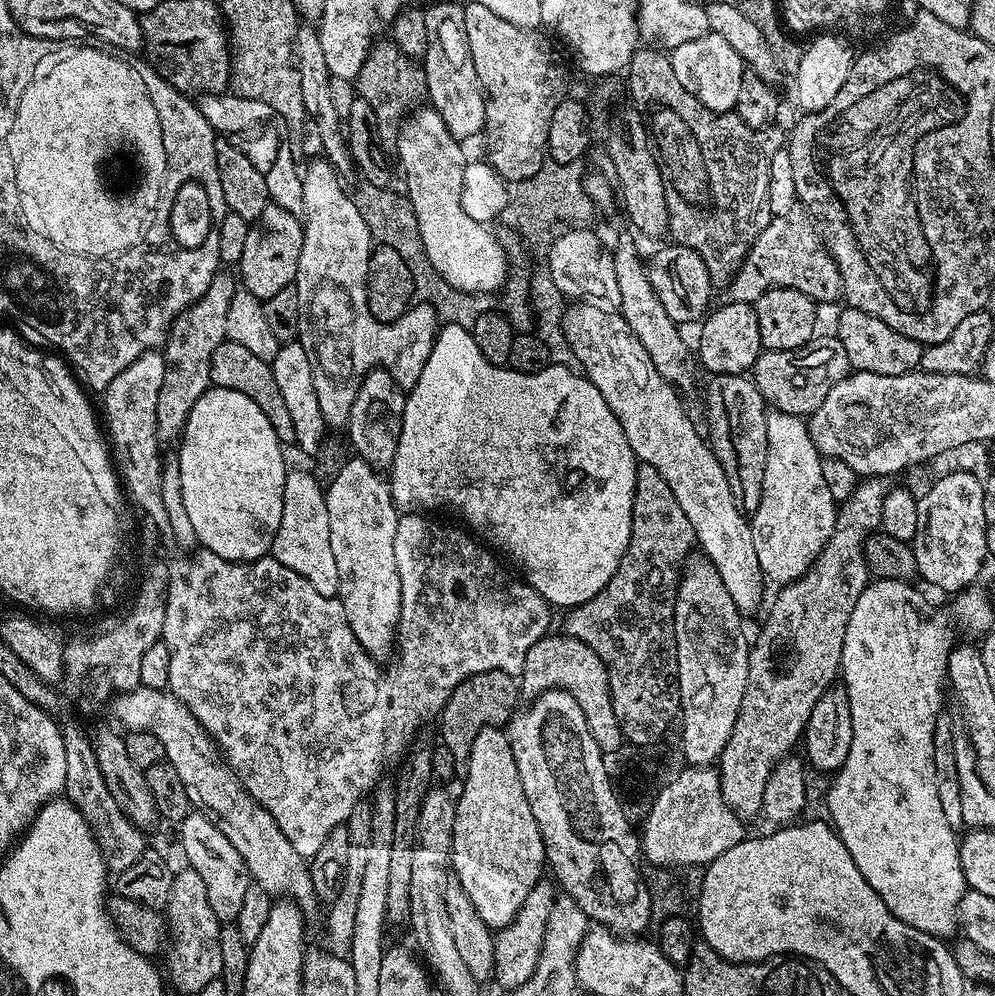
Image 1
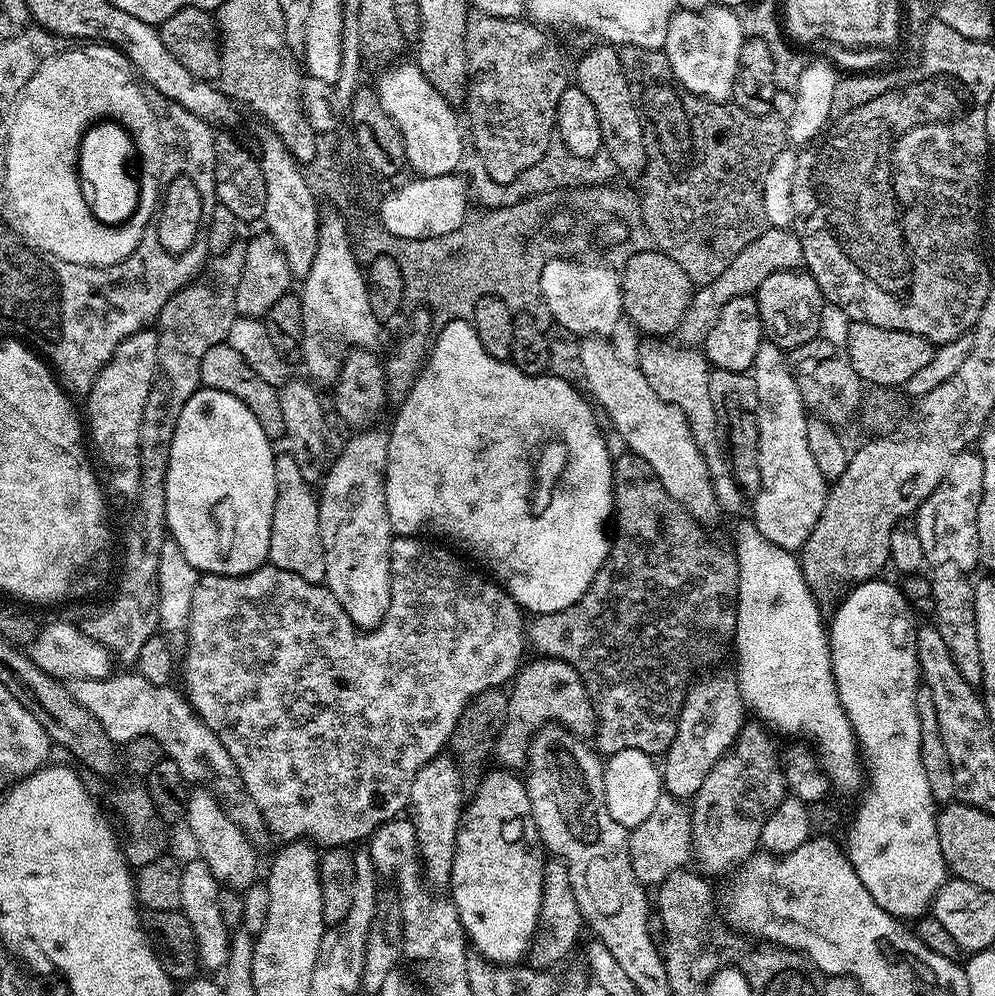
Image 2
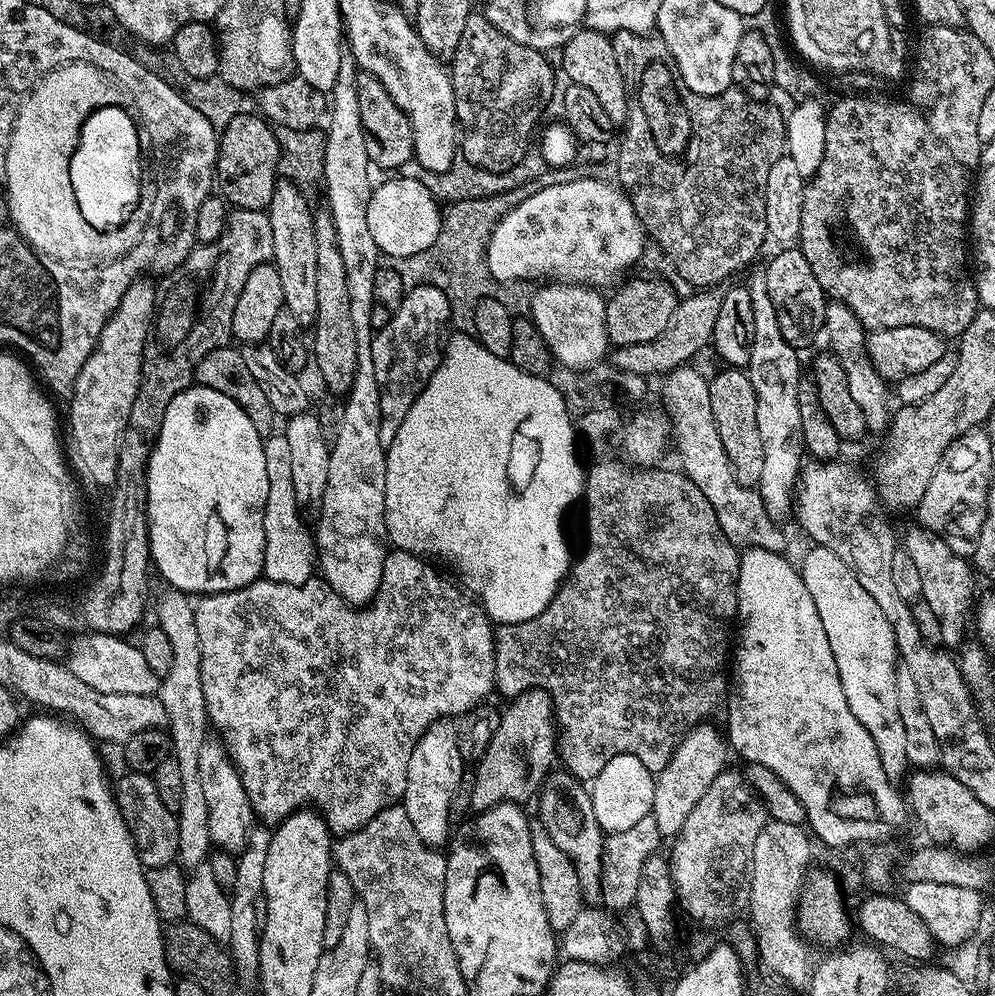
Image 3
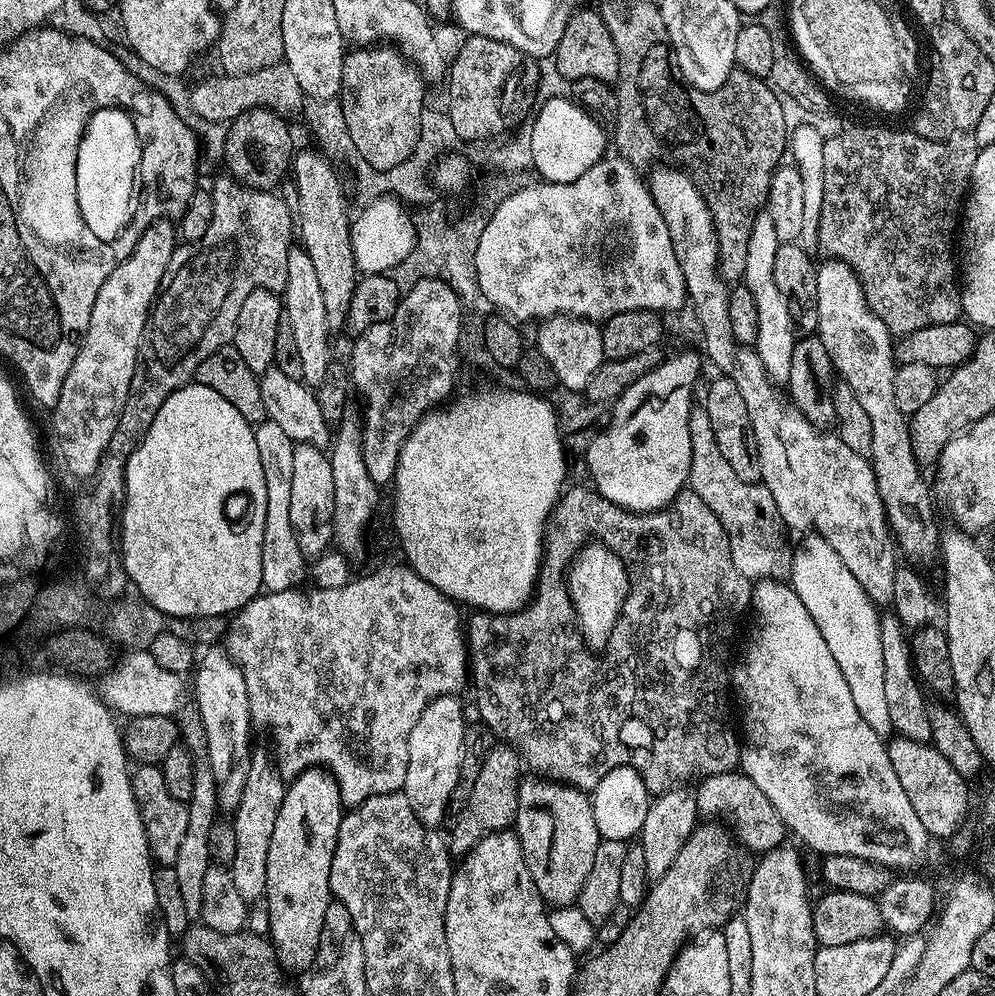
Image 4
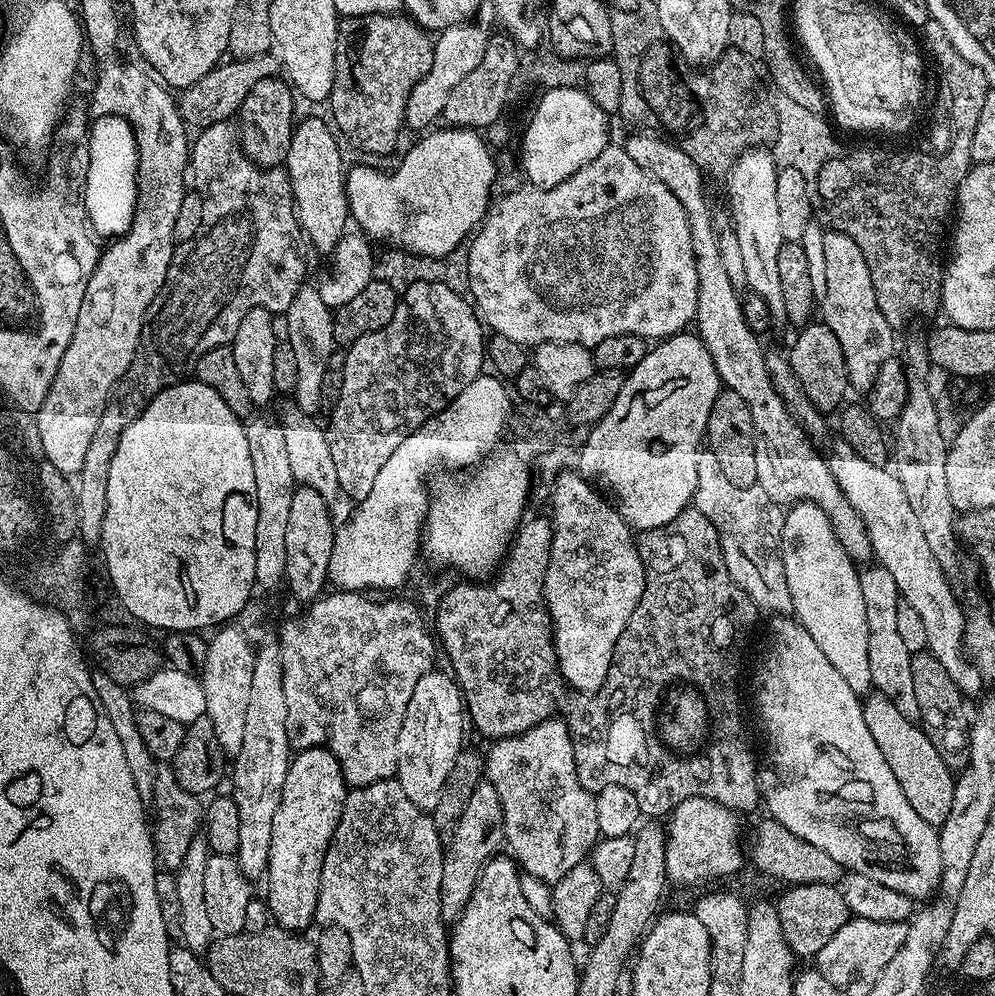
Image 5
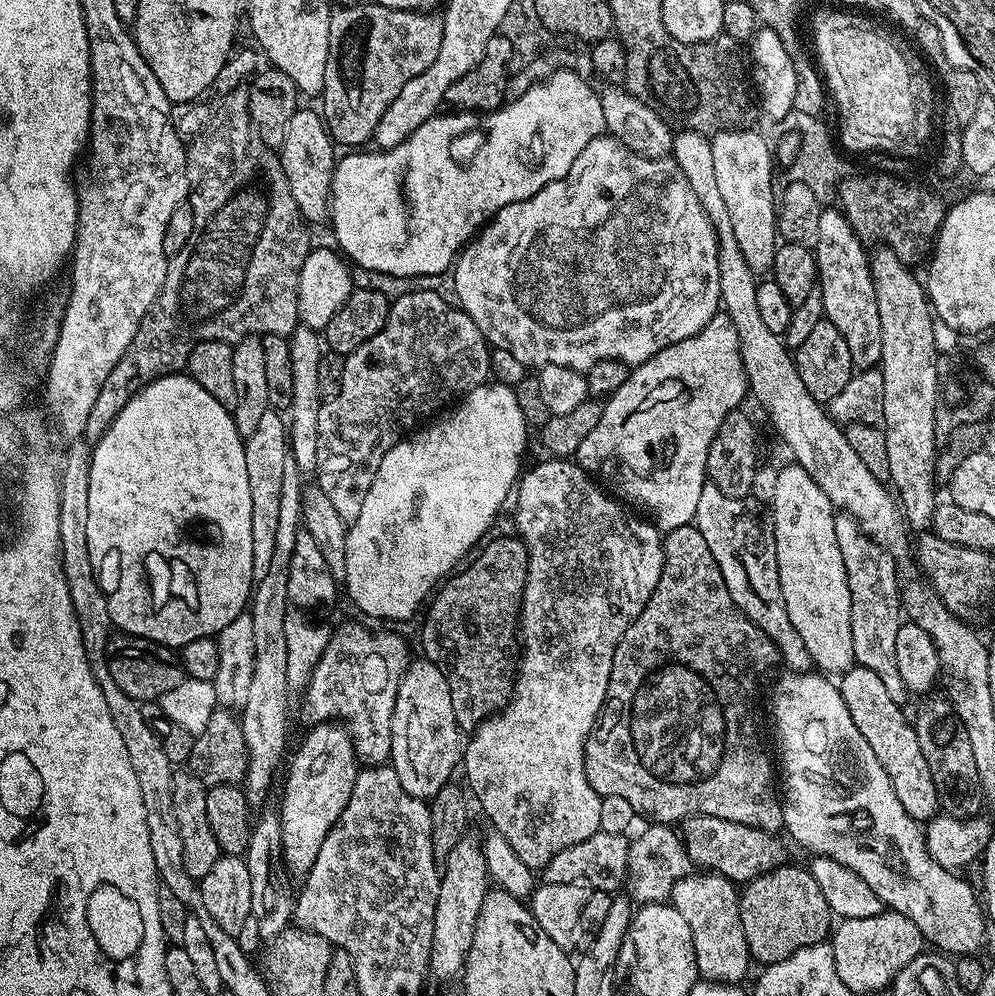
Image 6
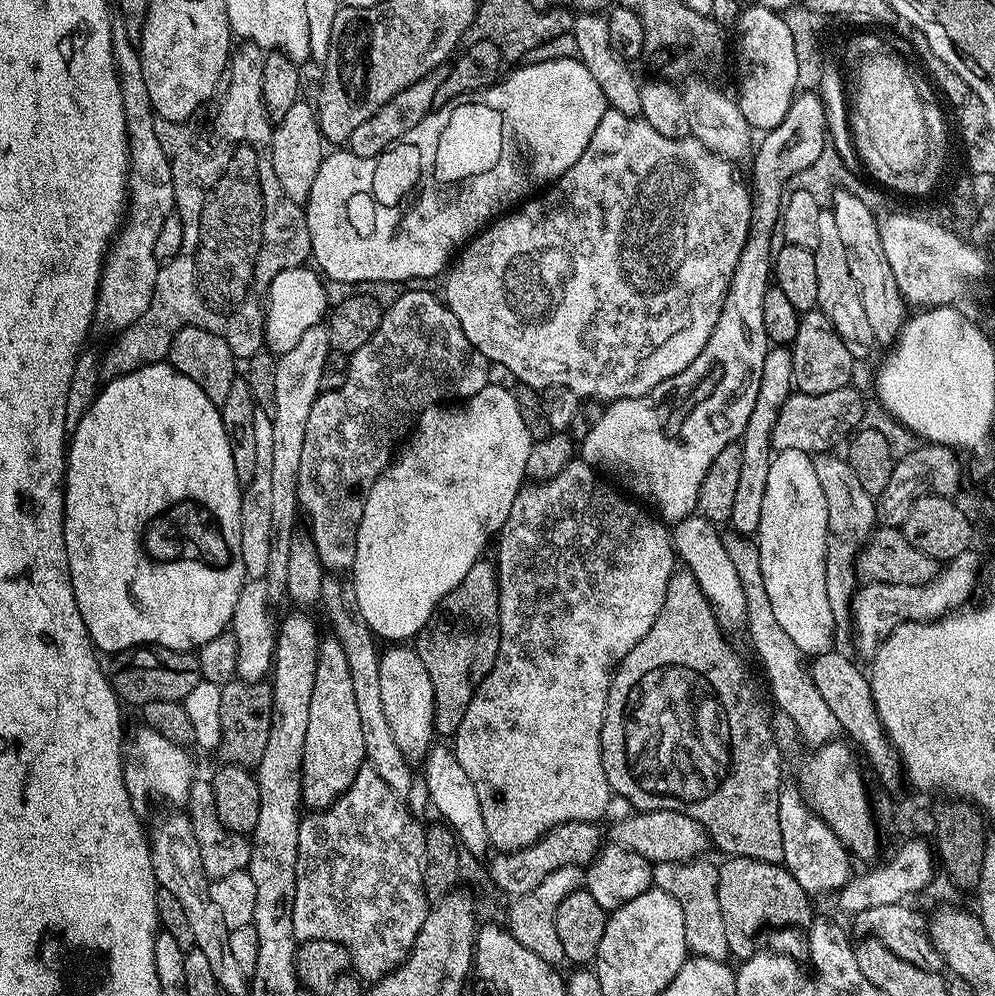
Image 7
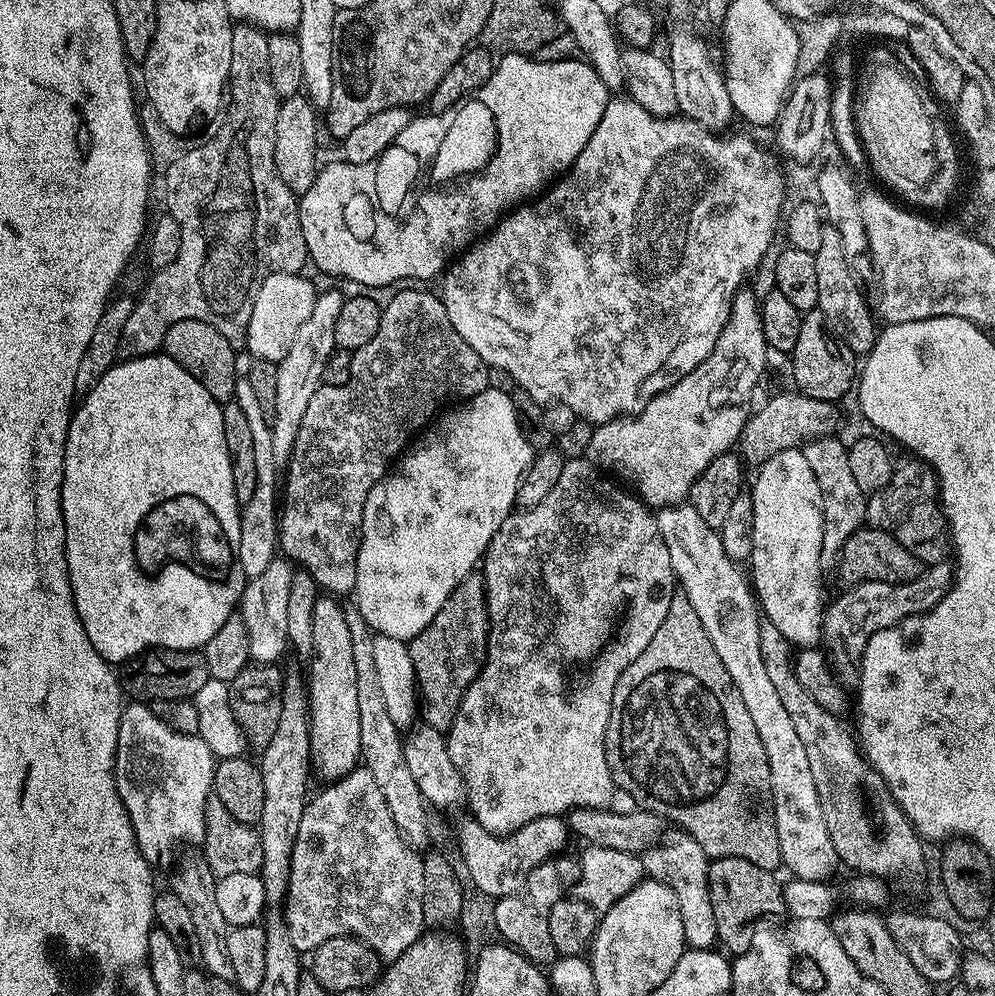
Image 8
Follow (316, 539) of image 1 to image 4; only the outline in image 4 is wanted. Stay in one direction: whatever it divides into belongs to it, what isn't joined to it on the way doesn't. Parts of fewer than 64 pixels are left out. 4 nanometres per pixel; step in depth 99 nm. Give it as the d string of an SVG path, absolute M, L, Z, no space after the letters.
M273 420L255 425L254 442L258 442L258 458L262 458L262 478L266 478L266 526L262 534L262 588L264 592L281 592L300 588L306 580L306 557L294 538L290 526L290 485L292 485L296 444Z

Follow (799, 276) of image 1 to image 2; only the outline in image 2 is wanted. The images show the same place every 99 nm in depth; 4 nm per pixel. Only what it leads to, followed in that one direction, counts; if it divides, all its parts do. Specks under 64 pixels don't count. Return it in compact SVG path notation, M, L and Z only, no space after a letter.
M765 227L763 234L754 238L754 242L750 242L746 246L746 250L742 250L742 254L738 254L738 258L734 258L734 262L730 262L730 266L726 266L726 270L722 270L722 274L718 274L718 278L714 282L699 285L693 291L692 301L686 310L684 320L680 323L679 343L684 346L703 345L710 330L714 330L715 324L718 323L718 314L722 310L722 306L726 306L726 302L755 294L758 286L762 286L762 282L766 282L766 278L770 278L770 274L782 270L796 270L803 263L802 246L795 231L788 228Z

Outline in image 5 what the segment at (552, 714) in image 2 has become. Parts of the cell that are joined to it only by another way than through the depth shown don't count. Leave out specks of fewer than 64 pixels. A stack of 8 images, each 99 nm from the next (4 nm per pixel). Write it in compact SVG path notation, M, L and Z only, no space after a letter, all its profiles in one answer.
M481 782L474 794L470 794L470 802L466 802L462 818L458 818L458 830L454 830L454 834L446 841L440 887L440 905L445 922L455 922L462 910L466 910L466 902L470 902L470 894L474 894L474 886L482 870L501 851L503 839L504 819L500 795L492 784Z

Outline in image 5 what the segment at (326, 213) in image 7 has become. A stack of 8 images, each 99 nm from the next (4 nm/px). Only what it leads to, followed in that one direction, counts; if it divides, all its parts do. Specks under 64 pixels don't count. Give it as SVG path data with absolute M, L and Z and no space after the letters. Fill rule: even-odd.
M550 88L536 104L524 141L518 149L518 164L528 175L527 183L538 188L553 188L566 182L578 170L582 170L604 148L609 147L609 117L585 94L583 88ZM451 126L441 129L441 132L432 130L421 135L424 137L405 154L404 161L393 172L375 172L364 164L347 169L344 185L348 210L360 232L373 241L389 240L389 245L399 246L407 253L422 257L449 256L473 235L474 229L487 216L493 199L492 183L498 176L494 152L484 145L479 131Z

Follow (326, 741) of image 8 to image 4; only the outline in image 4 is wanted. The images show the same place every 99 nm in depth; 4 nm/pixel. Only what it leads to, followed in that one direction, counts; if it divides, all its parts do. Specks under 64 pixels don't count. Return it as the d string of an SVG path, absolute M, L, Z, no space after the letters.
M308 768L285 787L278 819L274 821L274 834L270 834L270 851L266 853L266 890L269 902L270 939L276 947L280 965L289 973L304 972L316 964L318 934L322 934L322 922L328 905L333 903L330 886L330 862L334 862L334 846L338 842L338 826L345 809L340 803L340 791L336 779L323 768Z

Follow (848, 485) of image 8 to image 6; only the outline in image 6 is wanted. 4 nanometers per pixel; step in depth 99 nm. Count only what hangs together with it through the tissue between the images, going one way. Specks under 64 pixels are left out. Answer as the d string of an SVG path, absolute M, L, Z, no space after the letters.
M837 515L834 535L838 537L838 550L842 550L842 562L846 566L850 586L850 634L854 638L856 664L866 670L874 670L874 674L882 678L890 698L894 698L896 704L903 705L906 689L902 674L898 674L898 658L894 654L894 642L898 642L898 630L902 627L902 584L896 581L897 561L887 548L863 532L863 526L853 516Z

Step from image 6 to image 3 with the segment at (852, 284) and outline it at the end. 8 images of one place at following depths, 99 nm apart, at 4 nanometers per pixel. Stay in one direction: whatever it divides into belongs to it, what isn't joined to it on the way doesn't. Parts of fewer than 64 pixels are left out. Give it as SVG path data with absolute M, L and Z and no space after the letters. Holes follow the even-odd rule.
M832 302L824 309L823 331L828 331L828 344L831 355L838 358L842 370L846 370L846 386L850 386L850 395L862 409L862 414L868 423L867 431L883 433L890 423L890 407L888 408L889 385L874 370L874 362L868 357L868 338L866 329L857 316L839 302ZM915 526L902 536L902 548L914 558L918 574L922 581L921 600L930 605L930 611L938 614L938 626L942 626L943 647L956 650L965 643L964 615L968 612L968 603L972 600L972 591L976 588L977 577L974 568L965 557L954 554L942 538L934 535L929 528Z

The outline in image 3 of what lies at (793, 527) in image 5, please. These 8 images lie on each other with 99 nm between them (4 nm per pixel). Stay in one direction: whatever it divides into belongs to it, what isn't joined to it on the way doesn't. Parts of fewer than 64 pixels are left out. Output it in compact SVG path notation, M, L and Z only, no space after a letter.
M819 546L809 549L804 556L804 564L799 565L800 577L806 582L806 590L810 590L810 598L814 598L814 607L818 609L818 618L822 618L826 638L830 638L830 650L834 653L834 662L838 666L838 678L842 682L842 690L846 690L846 702L850 710L854 710L854 718L858 718L858 722L862 722L862 726L870 730L870 738L874 738L874 746L878 746L878 758L882 758L882 770L886 770L886 774L893 778L899 778L900 775L903 777L910 765L906 758L906 730L902 726L902 718L898 718L898 653L894 630L890 622L886 622L886 614L882 614L878 602L874 602L874 598L870 598L870 594L862 590L862 582L854 578L850 566L846 566L846 562L838 558L838 554Z

